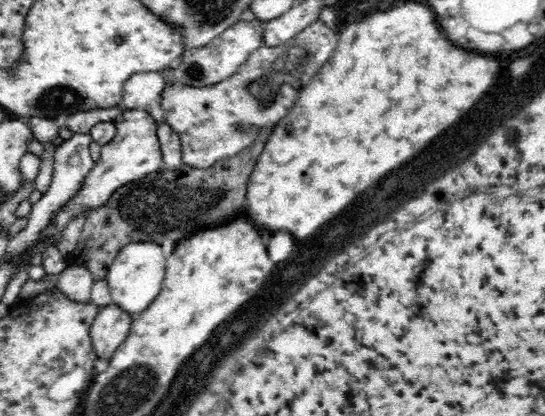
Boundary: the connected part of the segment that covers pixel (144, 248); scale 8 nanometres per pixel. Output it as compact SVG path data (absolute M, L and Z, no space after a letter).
M135 241L124 245L116 256L105 276L112 303L134 317L145 311L158 297L166 273L166 259L163 256L161 244L151 241Z

